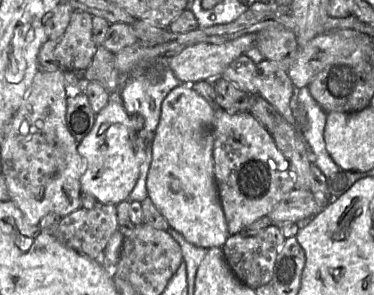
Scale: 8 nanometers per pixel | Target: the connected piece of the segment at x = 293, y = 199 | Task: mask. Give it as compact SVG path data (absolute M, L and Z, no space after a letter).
M293 189L268 214L273 224L281 226L287 222L297 222L311 218L324 207L315 201L310 190Z

